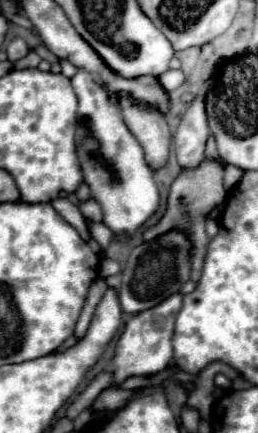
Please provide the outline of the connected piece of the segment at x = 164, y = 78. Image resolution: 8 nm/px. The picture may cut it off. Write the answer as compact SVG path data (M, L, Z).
M168 70L168 72L164 72L164 74L158 76L158 84L160 84L166 92L176 90L182 82L184 82L184 74L182 74L180 70Z

